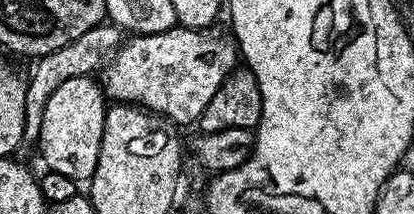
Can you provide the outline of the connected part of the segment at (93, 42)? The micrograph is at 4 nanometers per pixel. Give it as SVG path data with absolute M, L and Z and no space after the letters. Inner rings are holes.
M113 22L97 24L88 34L80 34L76 42L68 42L68 46L60 46L60 50L52 50L52 54L37 57L34 69L28 75L26 97L24 98L24 132L21 147L33 149L38 142L40 122L44 122L44 106L48 98L52 98L52 90L56 86L68 82L68 78L80 78L97 73L106 61L122 47L124 43L123 29Z

